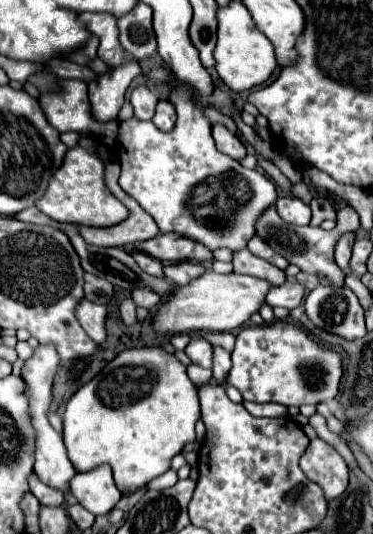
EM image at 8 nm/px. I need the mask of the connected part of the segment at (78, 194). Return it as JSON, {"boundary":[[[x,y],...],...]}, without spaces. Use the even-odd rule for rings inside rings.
{"boundary":[[[79,145],[67,151],[63,165],[51,177],[45,197],[39,199],[35,207],[55,221],[85,227],[113,227],[129,217],[129,209],[105,185],[105,165],[101,159]]]}

